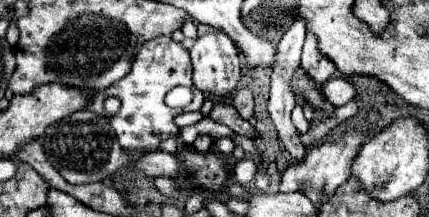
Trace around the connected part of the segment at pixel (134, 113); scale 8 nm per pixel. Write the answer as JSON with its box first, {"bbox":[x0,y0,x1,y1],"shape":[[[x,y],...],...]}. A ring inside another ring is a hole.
{"bbox":[86,35,204,153],"shape":[[[168,35],[146,41],[142,45],[142,49],[138,51],[134,63],[132,63],[130,73],[126,77],[122,77],[120,81],[112,83],[112,87],[104,89],[102,93],[100,91],[94,93],[90,97],[86,109],[96,113],[96,115],[106,115],[106,113],[102,113],[102,101],[108,95],[114,95],[114,97],[118,97],[122,101],[120,113],[110,117],[108,123],[116,131],[120,147],[124,147],[126,151],[134,151],[134,153],[150,153],[150,151],[156,151],[162,141],[176,139],[180,129],[176,127],[174,119],[182,111],[200,111],[202,101],[204,101],[204,93],[198,87],[194,87],[194,83],[192,83],[192,63],[190,63],[188,51]],[[176,85],[190,87],[192,93],[194,93],[194,99],[186,109],[170,109],[164,103],[166,93]]]}

